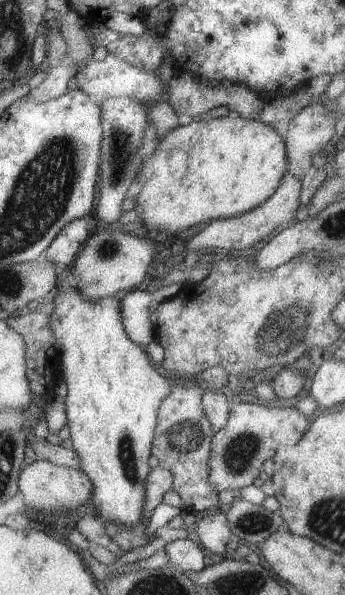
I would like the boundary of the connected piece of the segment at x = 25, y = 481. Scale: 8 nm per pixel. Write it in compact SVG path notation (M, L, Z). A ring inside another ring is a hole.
M41 459L23 465L18 476L18 488L23 494L24 509L31 511L76 510L92 496L91 481L84 472L71 467L52 465L51 462Z

